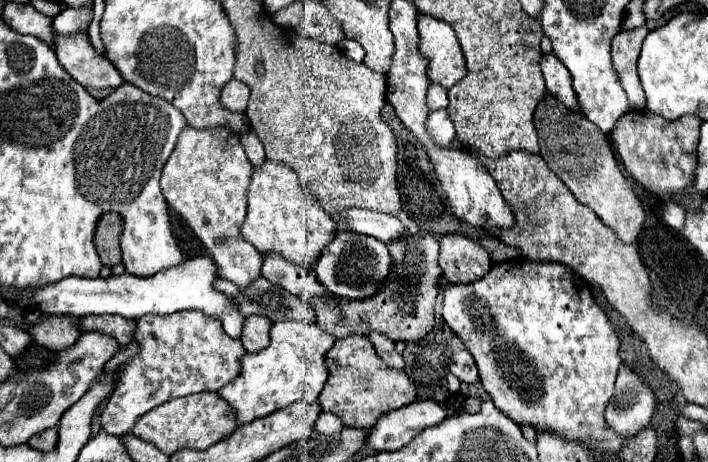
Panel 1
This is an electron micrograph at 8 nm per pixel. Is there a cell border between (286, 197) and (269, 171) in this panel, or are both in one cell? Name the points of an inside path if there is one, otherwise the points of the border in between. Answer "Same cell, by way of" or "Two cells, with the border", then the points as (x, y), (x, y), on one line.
Same cell, by way of (283, 178)

